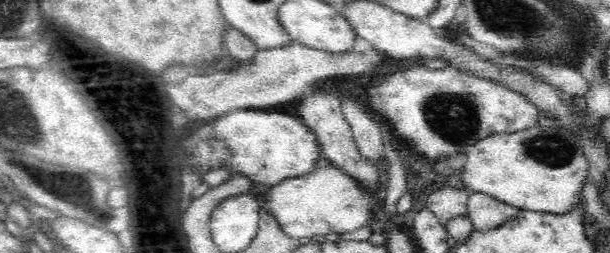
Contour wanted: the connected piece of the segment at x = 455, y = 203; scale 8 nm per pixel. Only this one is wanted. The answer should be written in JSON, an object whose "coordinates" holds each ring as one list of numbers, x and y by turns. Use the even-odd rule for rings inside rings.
{"coordinates":[[445,186,444,191,429,195,425,204,429,211,434,212,434,216,437,216,441,224,446,225,453,218,469,217,467,203,470,193,467,188,460,190]]}

